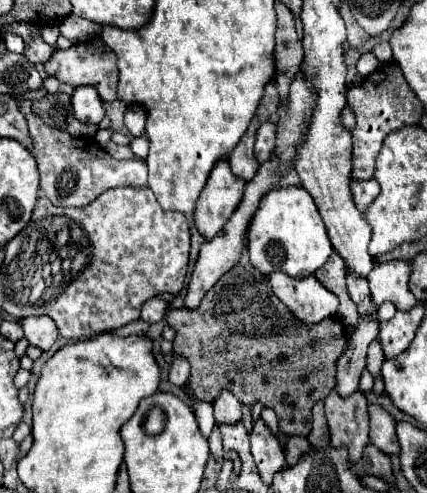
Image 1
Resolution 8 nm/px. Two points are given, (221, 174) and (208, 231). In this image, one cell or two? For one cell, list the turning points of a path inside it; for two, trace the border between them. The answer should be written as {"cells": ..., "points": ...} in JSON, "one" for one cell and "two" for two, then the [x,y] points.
{"cells":"one","points":[[211,194],[214,224]]}

